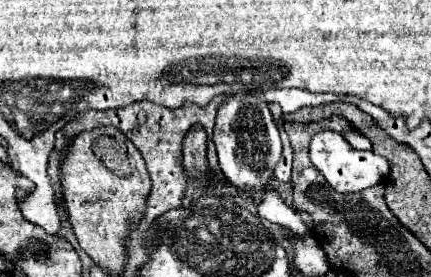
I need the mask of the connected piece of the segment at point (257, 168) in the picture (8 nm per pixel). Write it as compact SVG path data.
M249 93L229 95L217 109L213 143L217 147L223 175L239 191L261 191L269 187L269 181L273 179L273 167L281 157L281 139L267 101Z

